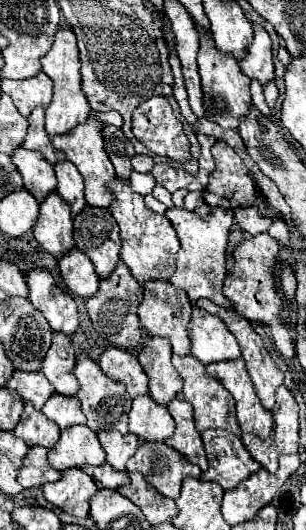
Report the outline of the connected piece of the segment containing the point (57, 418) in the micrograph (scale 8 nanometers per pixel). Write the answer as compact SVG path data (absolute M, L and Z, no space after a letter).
M53 393L41 411L51 421L55 421L61 429L67 429L71 425L83 425L87 421L83 411L81 411L79 399L77 397L65 397L59 393Z

